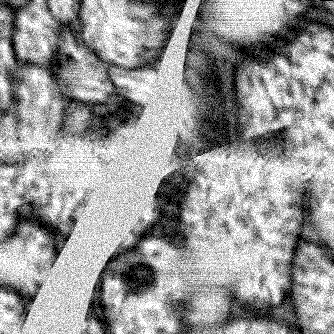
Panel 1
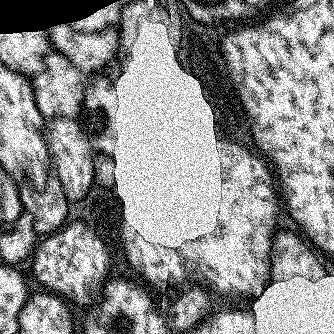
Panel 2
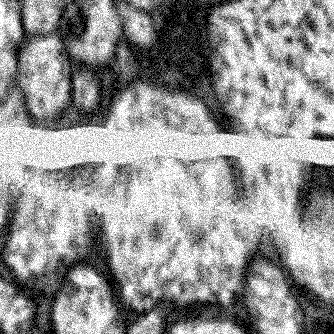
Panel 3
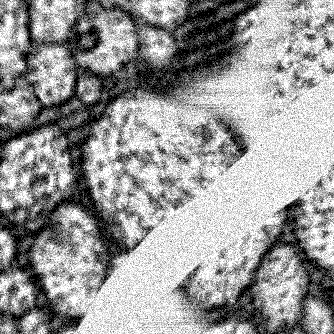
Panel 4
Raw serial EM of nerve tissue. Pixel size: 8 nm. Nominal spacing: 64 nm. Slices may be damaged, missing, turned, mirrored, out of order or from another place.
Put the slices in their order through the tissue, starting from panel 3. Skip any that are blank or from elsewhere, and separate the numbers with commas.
3, 4, 2, 1

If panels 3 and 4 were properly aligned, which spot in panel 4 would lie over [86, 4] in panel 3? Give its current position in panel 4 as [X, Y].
[99, 20]

